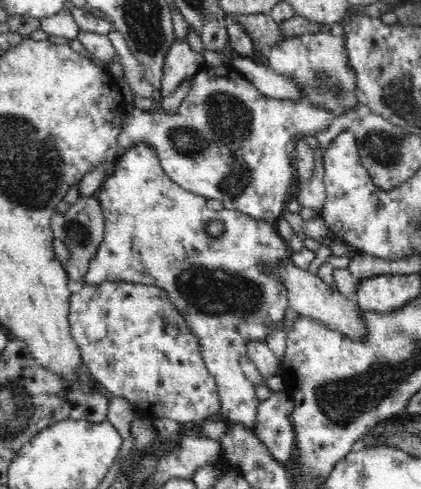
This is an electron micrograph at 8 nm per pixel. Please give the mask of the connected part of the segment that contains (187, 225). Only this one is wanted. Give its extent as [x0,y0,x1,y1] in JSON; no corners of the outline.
[82,142,292,428]

